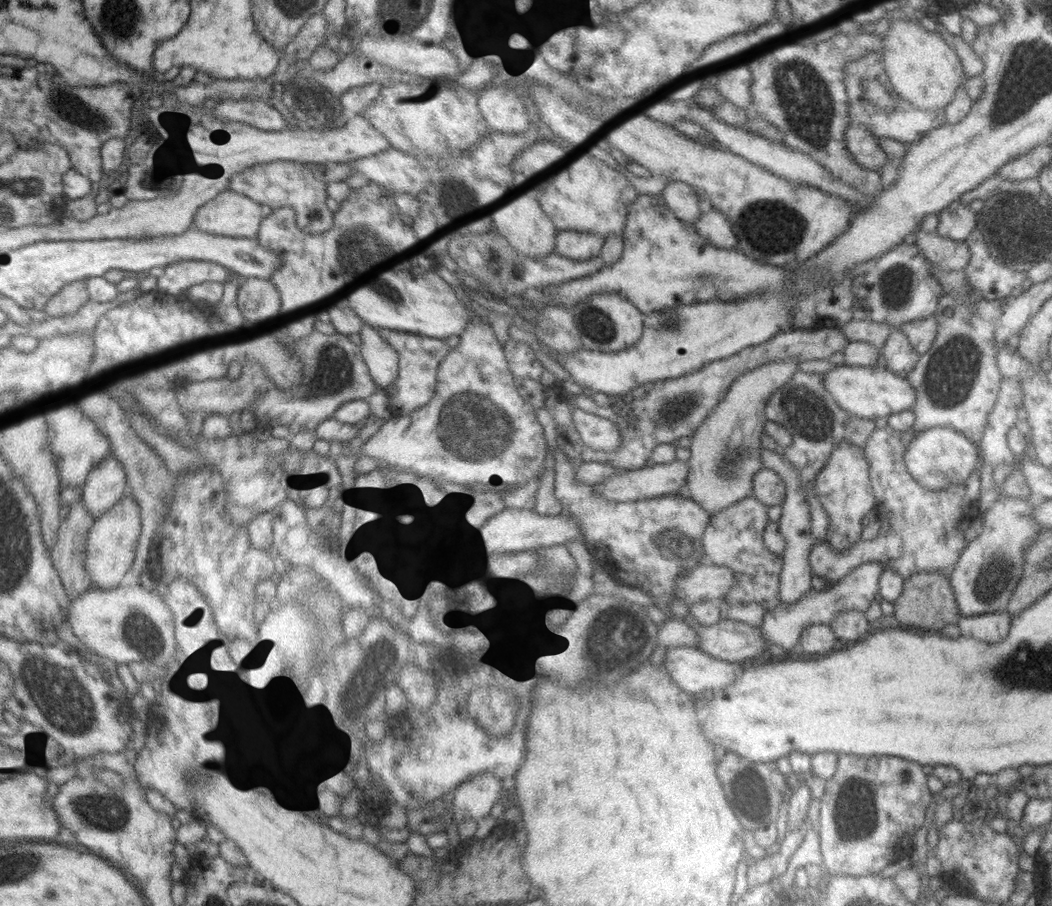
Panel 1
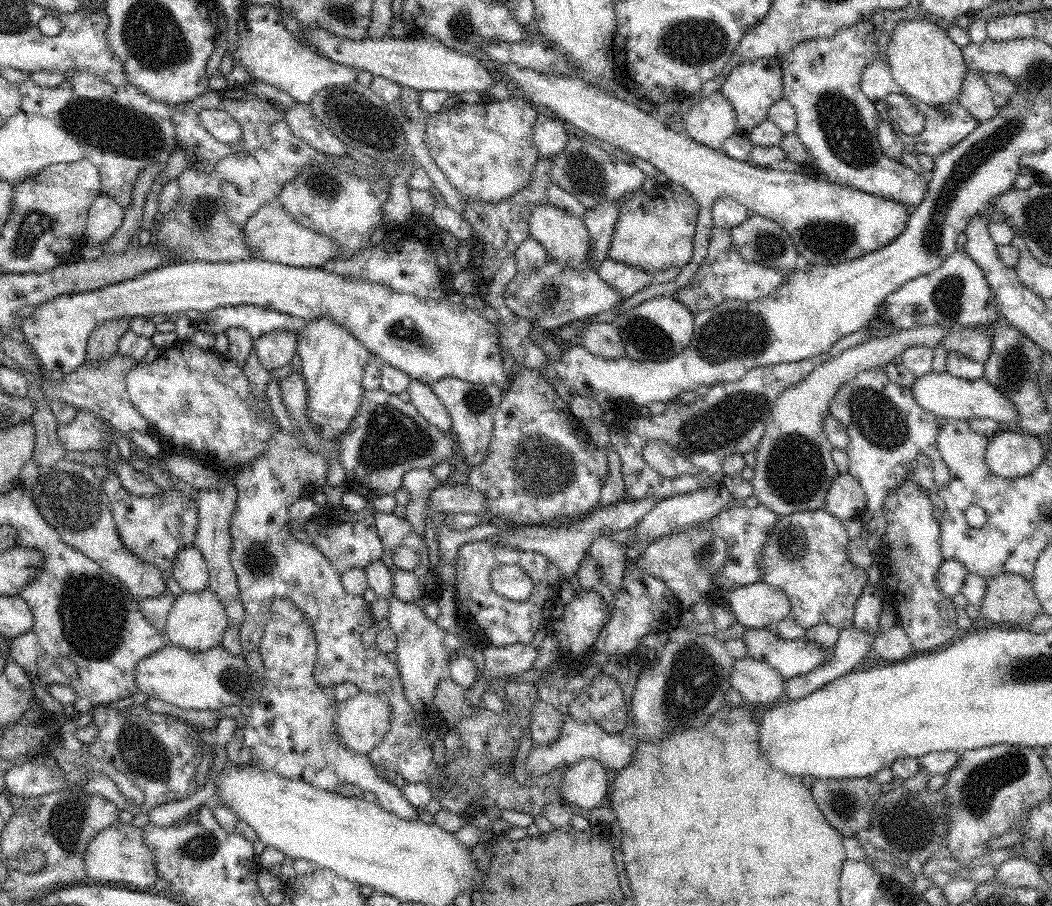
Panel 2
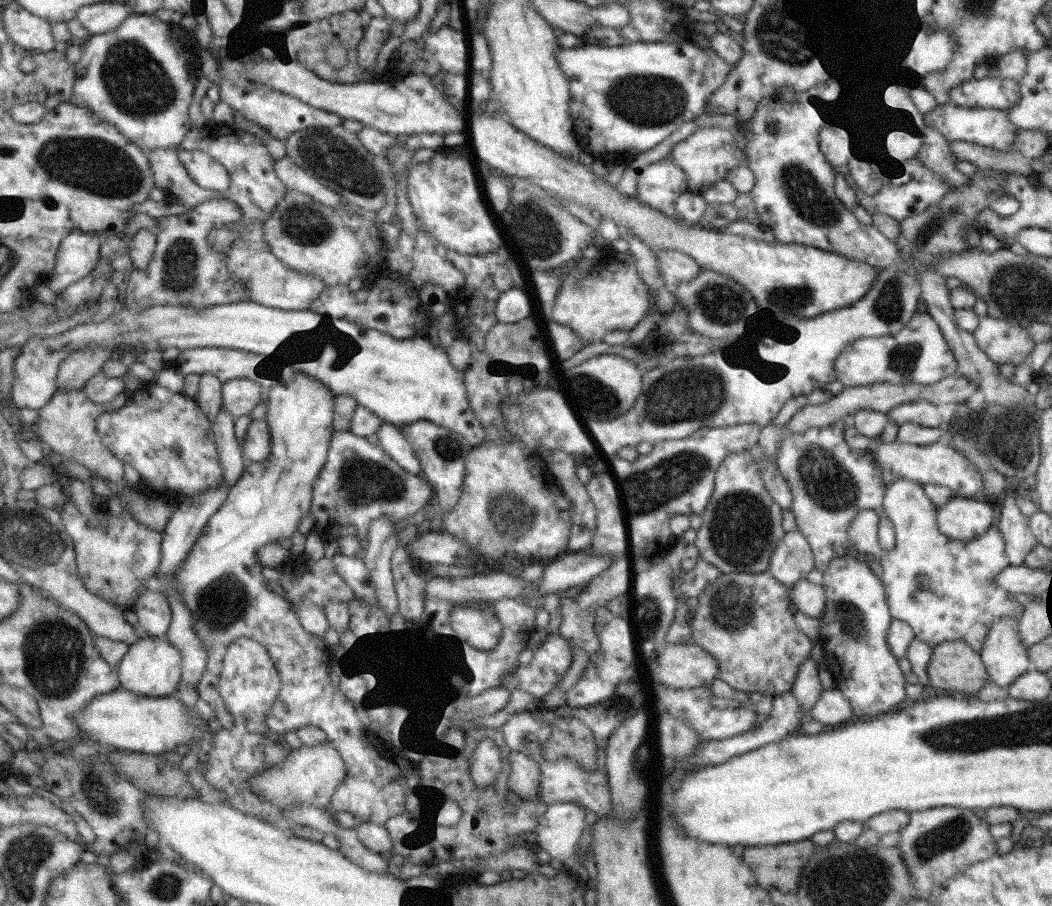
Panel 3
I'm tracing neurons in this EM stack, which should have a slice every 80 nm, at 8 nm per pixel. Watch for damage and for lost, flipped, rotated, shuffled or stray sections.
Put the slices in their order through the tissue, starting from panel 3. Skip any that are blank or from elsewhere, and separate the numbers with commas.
3, 2, 1

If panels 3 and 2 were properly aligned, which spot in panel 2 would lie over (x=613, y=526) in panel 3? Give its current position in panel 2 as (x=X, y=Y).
(x=642, y=476)

